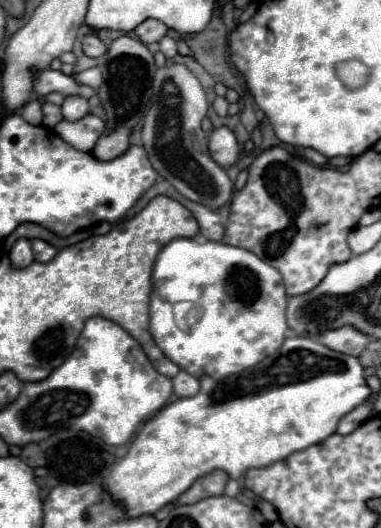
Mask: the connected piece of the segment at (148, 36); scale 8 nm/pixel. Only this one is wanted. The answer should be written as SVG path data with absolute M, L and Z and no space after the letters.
M148 18L148 20L144 20L142 24L138 24L134 32L136 32L136 36L138 36L144 44L152 44L152 42L160 42L160 38L168 32L168 26L162 24L160 20Z

